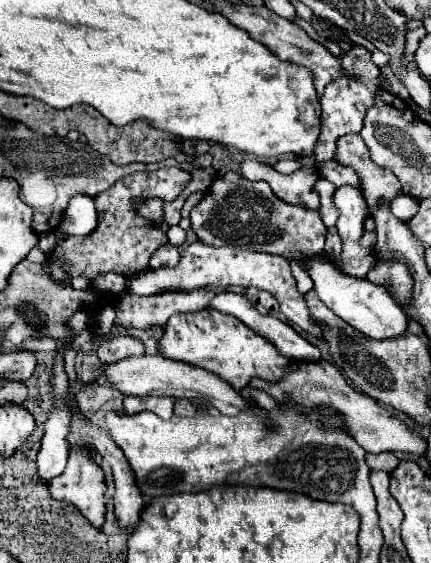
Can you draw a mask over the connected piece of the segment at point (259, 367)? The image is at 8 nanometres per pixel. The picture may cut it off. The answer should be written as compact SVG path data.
M214 309L172 315L168 319L164 337L160 339L160 353L164 357L208 369L220 375L220 379L224 379L226 383L232 383L232 387L236 387L238 391L242 391L252 377L260 377L270 383L282 381L288 373L290 363L290 359L280 355L268 339L260 337L232 315L224 315Z

